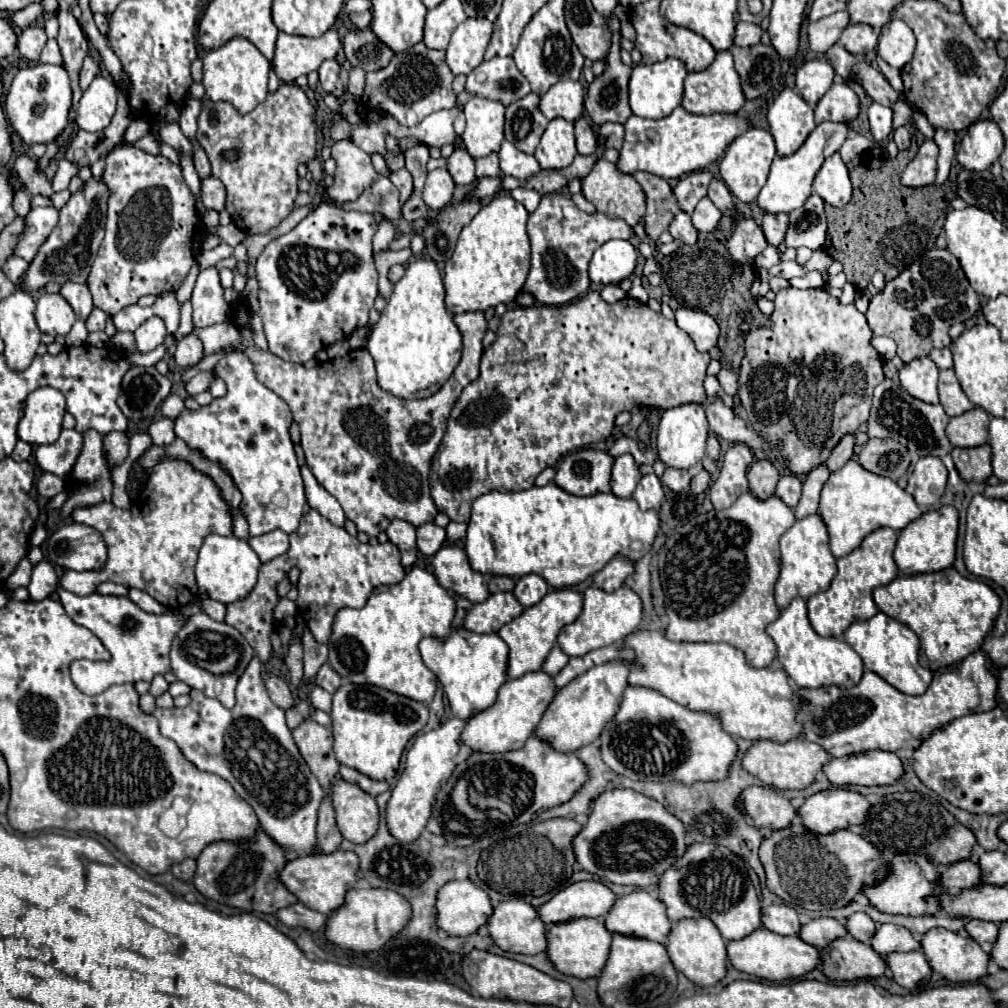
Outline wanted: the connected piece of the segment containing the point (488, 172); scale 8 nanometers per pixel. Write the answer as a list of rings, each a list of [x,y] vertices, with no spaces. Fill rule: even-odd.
[[[493,152],[493,154],[485,156],[485,158],[477,158],[477,160],[475,160],[475,166],[477,166],[477,178],[483,178],[483,176],[499,178],[503,172],[501,172],[497,160],[499,160],[499,154],[497,154],[497,152]]]

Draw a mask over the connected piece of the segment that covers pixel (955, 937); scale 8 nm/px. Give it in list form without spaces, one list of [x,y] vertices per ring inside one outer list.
[[[933,928],[923,934],[921,938],[921,950],[925,952],[925,958],[933,972],[941,974],[949,982],[961,984],[961,982],[975,982],[981,976],[987,974],[987,964],[989,964],[989,954],[981,950],[981,946],[971,940],[969,936],[961,936],[957,932],[949,932],[945,928]]]

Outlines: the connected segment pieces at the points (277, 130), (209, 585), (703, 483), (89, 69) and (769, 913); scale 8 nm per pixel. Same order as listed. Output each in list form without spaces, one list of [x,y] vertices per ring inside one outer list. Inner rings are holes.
[[[281,84],[277,92],[269,94],[255,110],[241,116],[227,102],[211,102],[203,98],[203,110],[197,120],[197,140],[209,156],[211,174],[223,182],[227,188],[227,212],[233,218],[233,224],[249,234],[265,234],[281,224],[293,210],[299,194],[299,176],[297,166],[305,164],[317,152],[317,124],[315,124],[315,106],[307,94],[297,84]],[[227,152],[237,152],[237,158],[227,160]]]
[[[209,534],[203,540],[203,546],[199,550],[199,560],[195,566],[199,598],[211,598],[223,604],[231,604],[245,598],[257,582],[259,566],[261,562],[257,554],[251,550],[251,546],[245,540],[239,540],[235,536],[225,538],[219,534]]]
[[[703,468],[693,476],[693,480],[691,480],[691,490],[693,490],[693,494],[701,494],[701,492],[705,492],[707,488],[709,488],[709,482],[711,482],[711,476],[709,476],[709,472],[705,472]]]
[[[87,56],[85,62],[83,62],[83,68],[81,68],[81,74],[79,74],[81,90],[85,90],[85,88],[93,82],[93,78],[95,78],[97,74],[99,74],[99,64],[97,64],[91,56]]]
[[[771,904],[771,906],[763,908],[761,924],[767,930],[771,930],[775,934],[785,934],[785,936],[797,936],[799,928],[801,928],[797,912],[785,904]]]

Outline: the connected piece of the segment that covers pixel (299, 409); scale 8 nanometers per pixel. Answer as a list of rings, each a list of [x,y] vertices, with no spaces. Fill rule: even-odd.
[[[483,312],[455,314],[453,322],[463,336],[461,362],[443,388],[423,400],[401,400],[381,390],[375,380],[373,358],[365,348],[351,350],[347,356],[327,360],[315,368],[305,368],[303,364],[285,362],[269,350],[259,350],[251,340],[253,334],[249,328],[239,330],[247,346],[245,354],[251,358],[259,382],[289,404],[299,424],[309,470],[317,482],[341,502],[345,516],[367,536],[379,536],[395,518],[421,526],[433,522],[437,516],[429,494],[429,464],[445,434],[455,400],[461,390],[479,376],[479,358],[484,351],[481,338],[487,330]],[[351,452],[363,454],[363,460],[351,464]],[[393,452],[417,452],[417,464],[397,458]],[[385,464],[387,472],[381,472]]]

